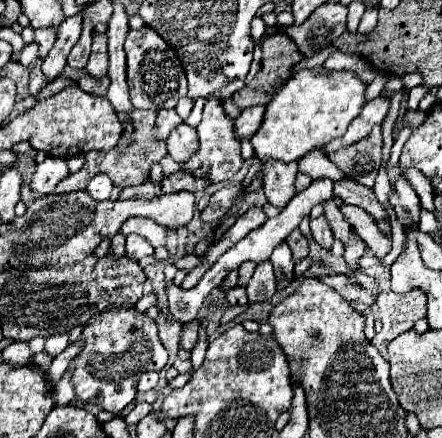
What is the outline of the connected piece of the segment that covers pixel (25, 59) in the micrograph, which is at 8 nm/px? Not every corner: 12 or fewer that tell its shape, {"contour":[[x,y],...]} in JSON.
{"contour":[[25,45],[19,63],[31,71],[37,61],[37,45]]}

